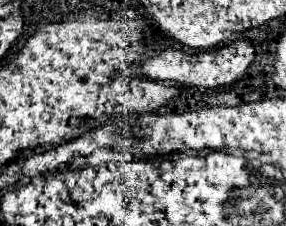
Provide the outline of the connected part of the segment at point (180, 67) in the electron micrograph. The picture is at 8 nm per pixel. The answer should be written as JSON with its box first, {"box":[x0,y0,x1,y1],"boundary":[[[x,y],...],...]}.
{"box":[139,38,255,88],"boundary":[[[239,38],[233,44],[219,48],[219,50],[211,50],[211,52],[183,52],[183,50],[167,49],[165,52],[145,60],[139,66],[139,72],[151,80],[171,81],[184,86],[221,88],[225,84],[231,84],[231,82],[243,78],[249,64],[253,62],[253,58],[255,58],[255,50],[253,50],[251,42],[245,38]]]}

